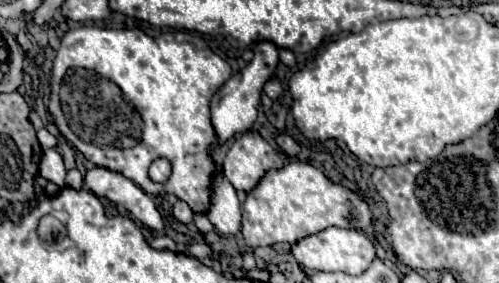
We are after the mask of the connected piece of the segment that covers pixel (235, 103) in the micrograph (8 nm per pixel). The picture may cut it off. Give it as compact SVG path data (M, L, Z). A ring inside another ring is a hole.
M261 41L255 45L255 57L251 63L237 75L233 75L211 99L211 125L215 129L217 141L227 143L235 133L241 133L243 129L251 129L255 119L257 119L257 105L261 97L263 83L273 77L275 67L279 63L279 53L277 47L269 41Z

